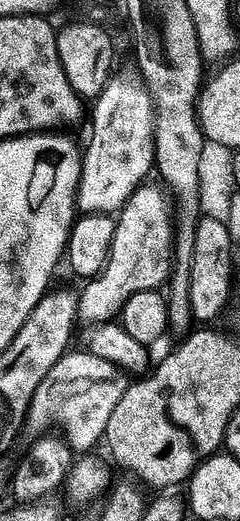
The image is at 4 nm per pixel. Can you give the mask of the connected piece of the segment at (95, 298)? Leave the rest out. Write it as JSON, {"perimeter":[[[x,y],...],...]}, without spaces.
{"perimeter":[[[145,184],[130,197],[119,215],[114,234],[110,260],[97,280],[89,281],[81,291],[83,303],[102,304],[110,311],[119,313],[128,298],[136,293],[157,291],[170,274],[174,226],[172,204],[167,194],[158,186]]]}

